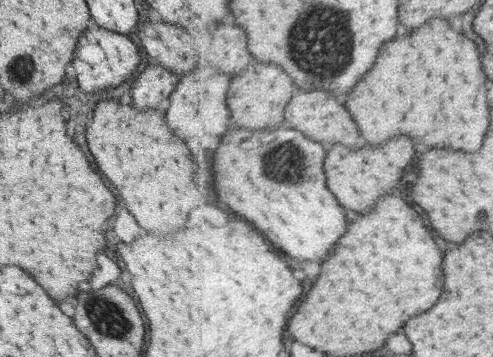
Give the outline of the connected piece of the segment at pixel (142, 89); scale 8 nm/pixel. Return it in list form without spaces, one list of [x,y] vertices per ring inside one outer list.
[[[150,61],[144,72],[132,81],[129,92],[132,94],[133,106],[138,109],[152,109],[160,101],[168,99],[178,83],[179,75],[166,71],[160,65]]]

